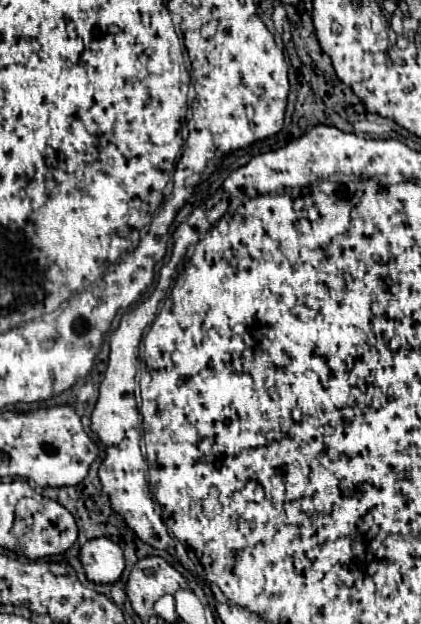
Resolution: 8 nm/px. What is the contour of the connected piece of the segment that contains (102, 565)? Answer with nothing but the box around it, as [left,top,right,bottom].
[80,539,124,585]

